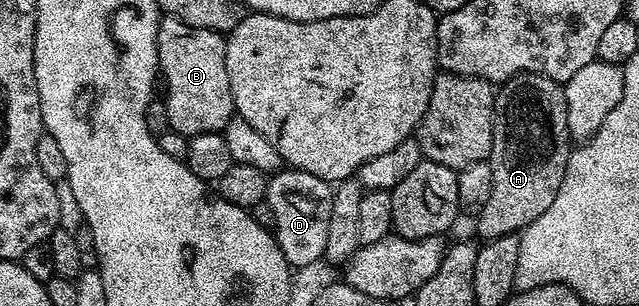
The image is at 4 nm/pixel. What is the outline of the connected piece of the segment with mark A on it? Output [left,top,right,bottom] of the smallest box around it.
[475,71,573,240]

